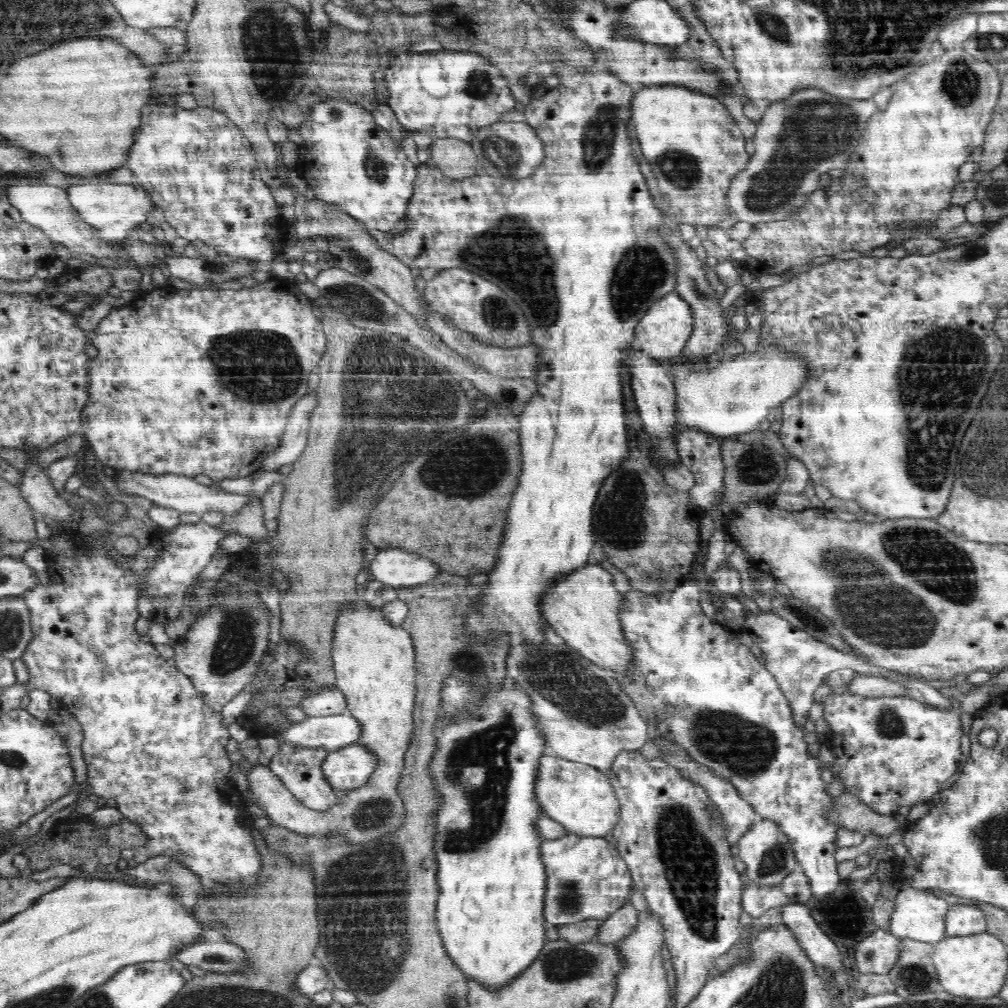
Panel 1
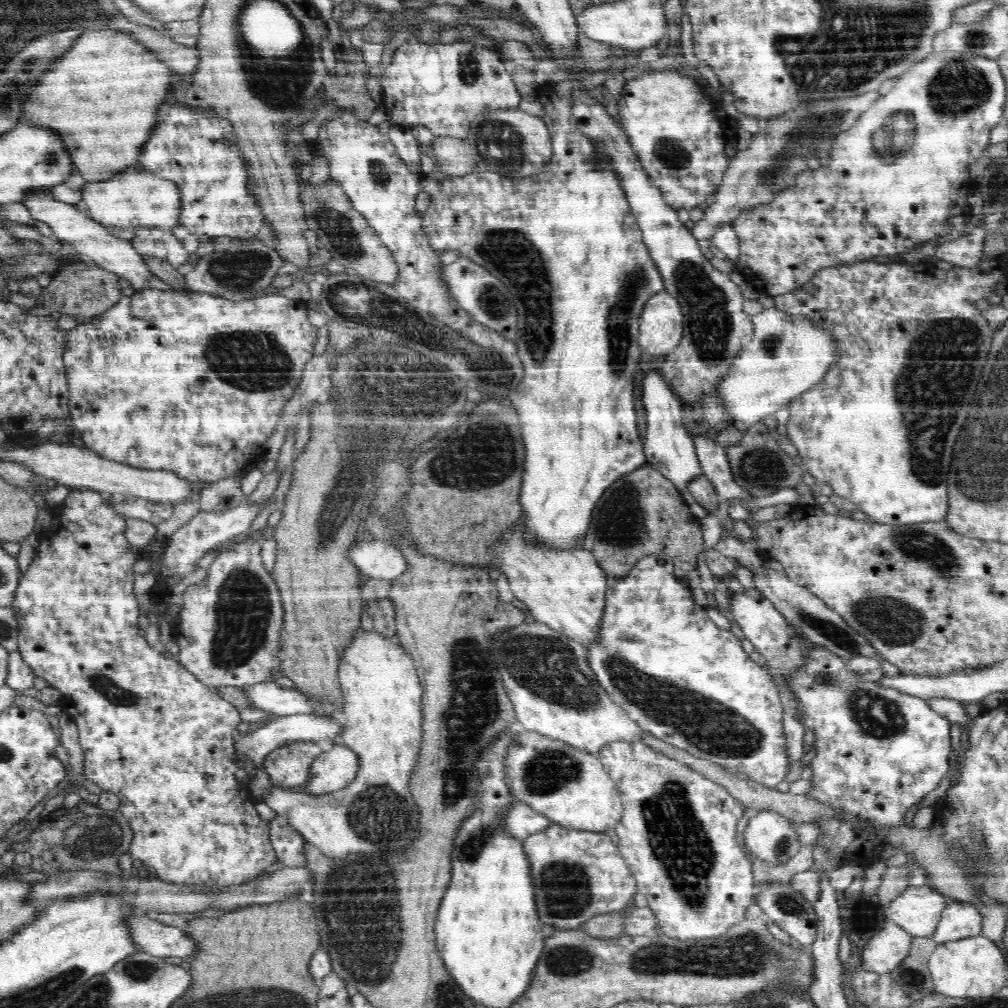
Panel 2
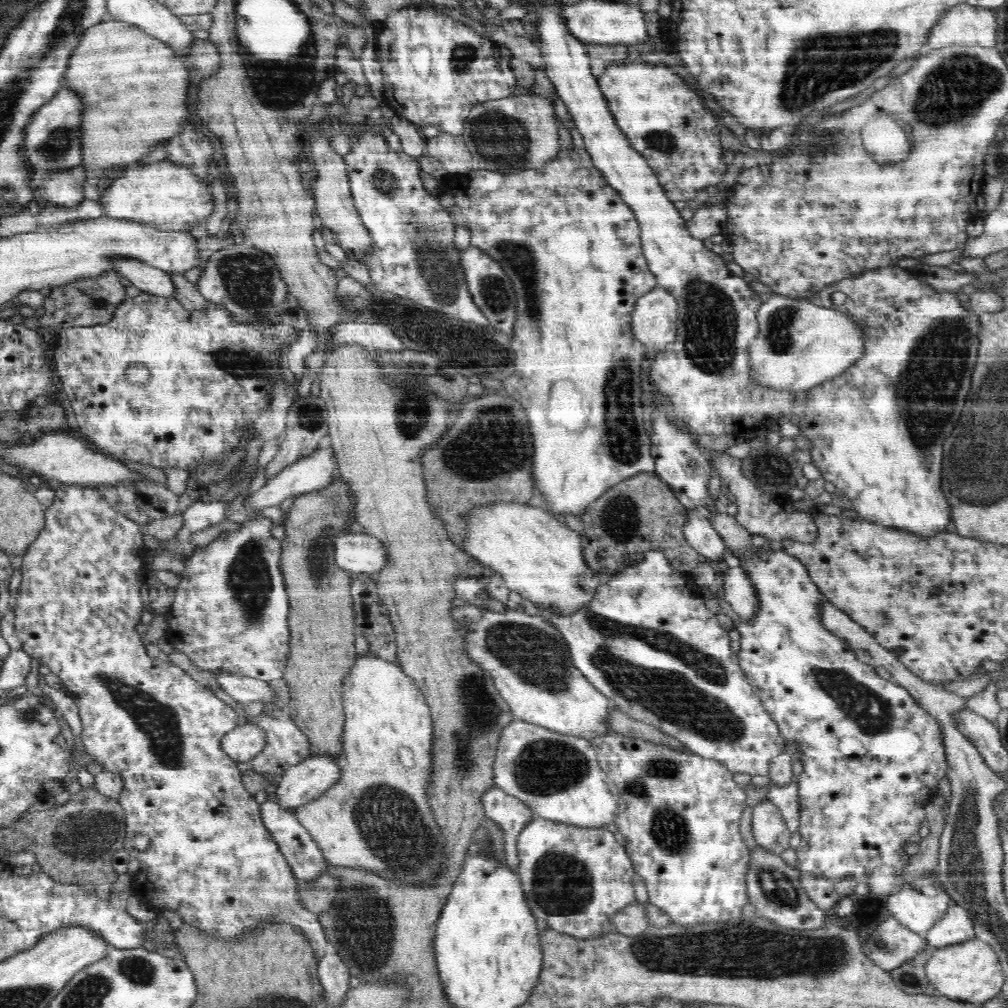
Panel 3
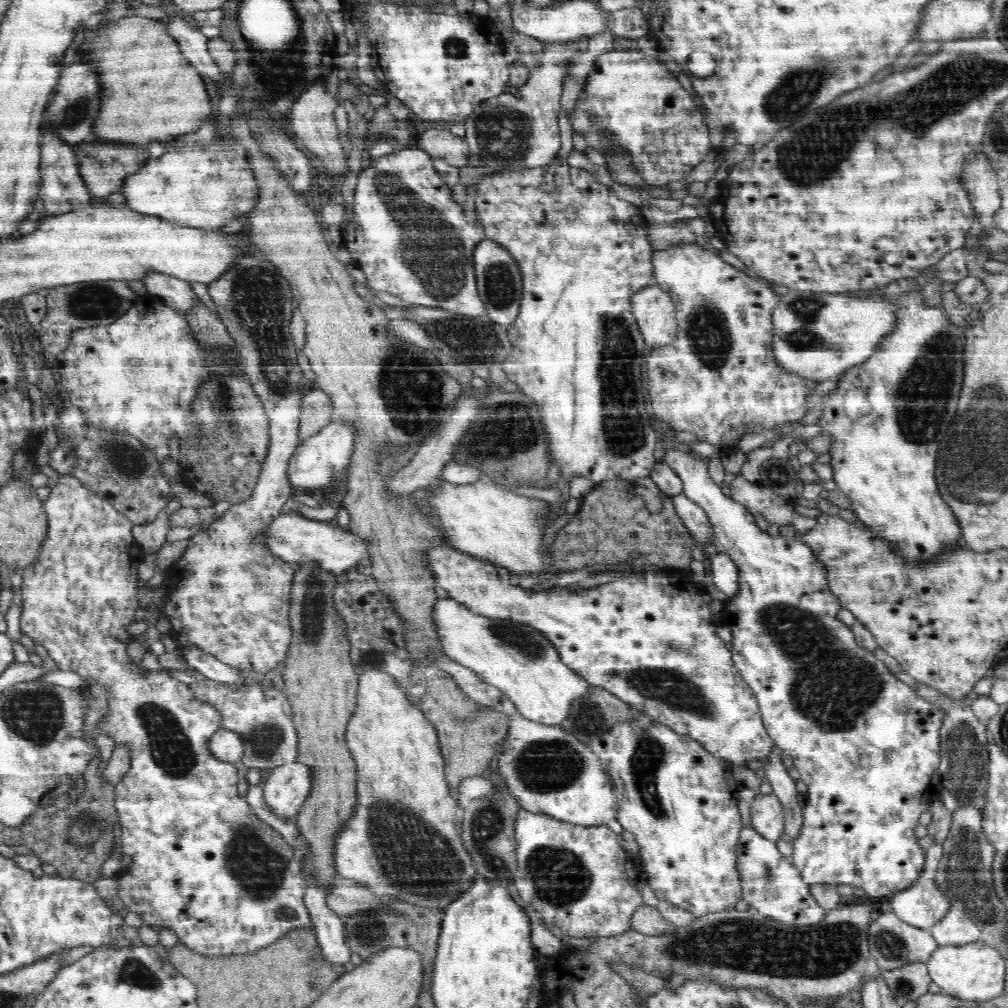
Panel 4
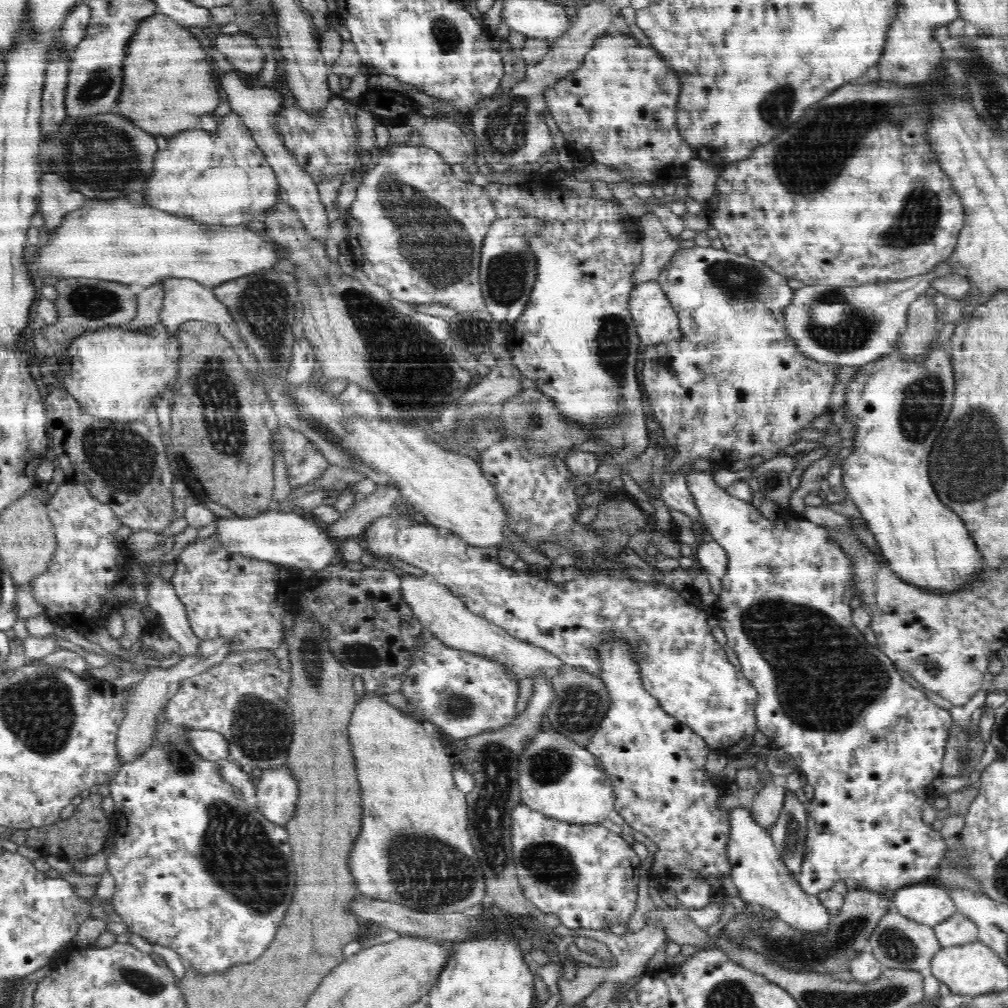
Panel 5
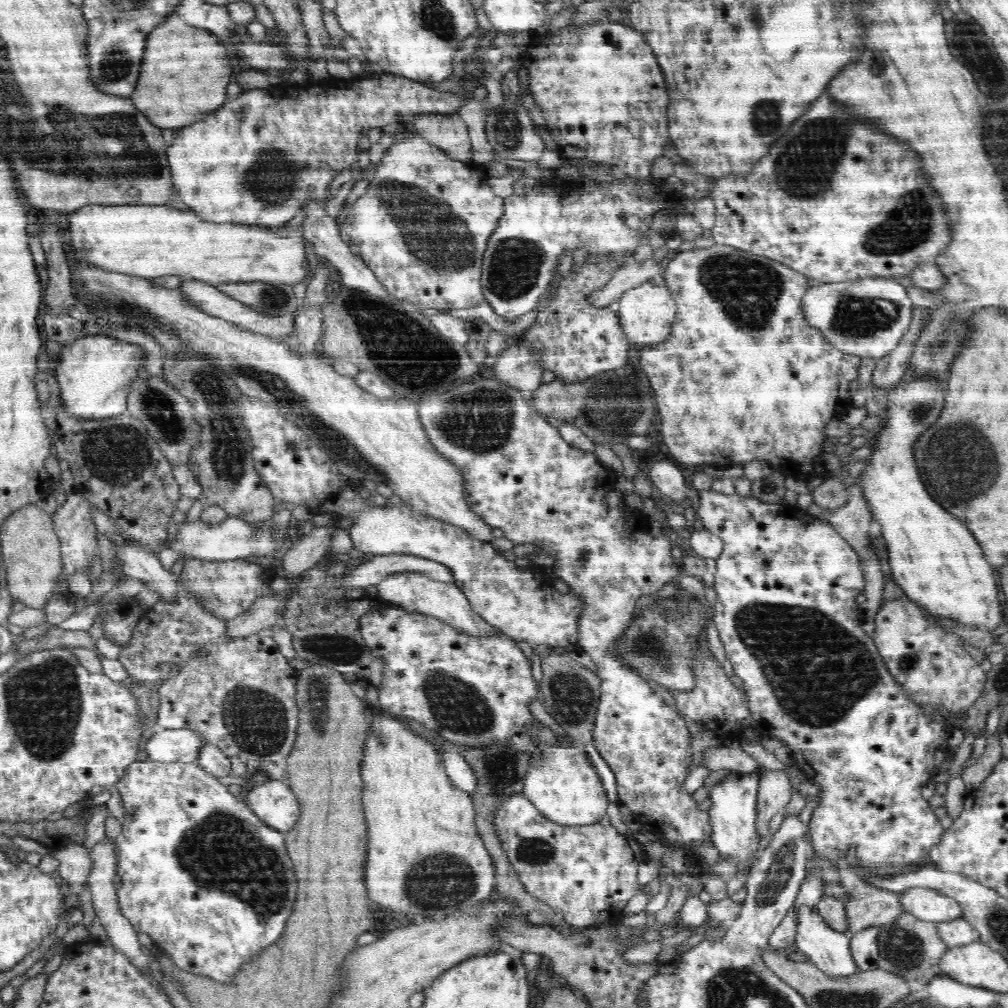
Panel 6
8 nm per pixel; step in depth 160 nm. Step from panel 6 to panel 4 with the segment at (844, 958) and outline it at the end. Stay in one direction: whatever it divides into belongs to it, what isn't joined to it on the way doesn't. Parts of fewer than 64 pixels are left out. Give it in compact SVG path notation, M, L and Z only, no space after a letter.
M744 826L740 832L736 854L736 868L742 887L742 899L764 916L780 920L787 925L803 927L825 920L828 910L822 908L812 896L809 884L800 876L790 857L784 857L776 843L758 834L752 826Z

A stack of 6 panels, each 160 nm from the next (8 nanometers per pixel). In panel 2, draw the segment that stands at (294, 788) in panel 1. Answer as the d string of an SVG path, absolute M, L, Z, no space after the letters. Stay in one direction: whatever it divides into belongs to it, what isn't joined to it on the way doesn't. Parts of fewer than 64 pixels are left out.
M290 742L266 755L264 769L276 787L304 787L310 778L310 764L325 748L320 743Z

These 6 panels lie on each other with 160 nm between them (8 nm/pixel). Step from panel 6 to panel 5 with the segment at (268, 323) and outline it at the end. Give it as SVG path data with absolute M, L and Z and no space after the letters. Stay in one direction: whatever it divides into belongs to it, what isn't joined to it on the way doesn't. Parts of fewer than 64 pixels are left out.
M164 279L163 307L159 317L168 333L176 333L184 322L234 323L228 309L209 288L192 279Z

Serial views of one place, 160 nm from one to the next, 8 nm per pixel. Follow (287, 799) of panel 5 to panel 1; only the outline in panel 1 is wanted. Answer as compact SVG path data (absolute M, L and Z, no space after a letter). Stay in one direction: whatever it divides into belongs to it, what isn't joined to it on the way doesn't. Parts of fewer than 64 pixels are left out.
M358 743L328 751L322 764L326 781L333 789L352 790L366 784L376 770L376 755Z

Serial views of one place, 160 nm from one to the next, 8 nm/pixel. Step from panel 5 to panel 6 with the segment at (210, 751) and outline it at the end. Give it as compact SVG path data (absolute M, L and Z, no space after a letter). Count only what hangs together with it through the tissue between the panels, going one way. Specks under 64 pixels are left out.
M158 729L145 745L148 758L163 763L196 763L202 746L200 733L188 729Z

